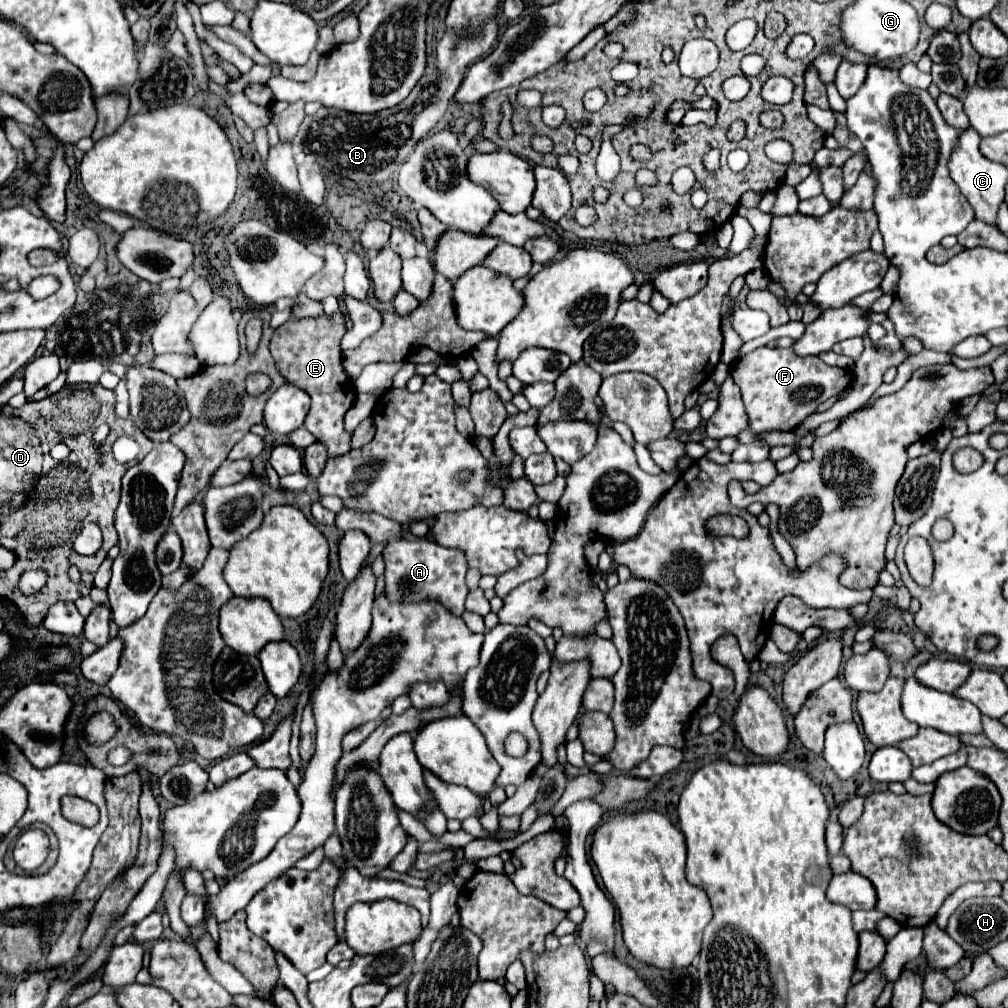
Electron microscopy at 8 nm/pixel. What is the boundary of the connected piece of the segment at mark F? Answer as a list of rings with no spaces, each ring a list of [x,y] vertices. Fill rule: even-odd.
[[[758,347],[740,357],[738,365],[732,367],[732,379],[742,391],[748,415],[748,429],[738,435],[738,443],[758,441],[758,435],[766,431],[796,429],[822,401],[842,393],[852,383],[852,375],[846,369],[830,367],[818,357],[798,357],[792,349],[778,347]]]

